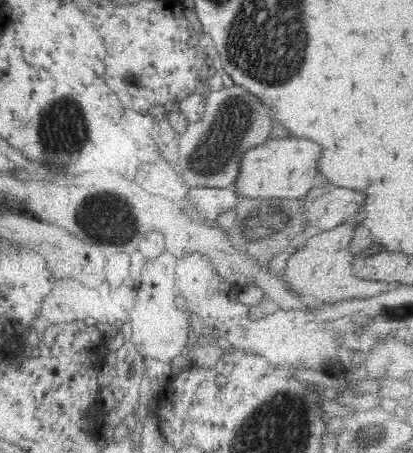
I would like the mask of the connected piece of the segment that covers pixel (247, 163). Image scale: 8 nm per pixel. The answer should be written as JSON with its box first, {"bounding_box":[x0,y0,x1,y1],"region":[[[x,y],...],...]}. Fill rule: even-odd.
{"bounding_box":[229,136,321,208],"region":[[[295,136],[269,140],[243,153],[239,161],[237,178],[231,180],[229,196],[255,198],[263,208],[281,198],[305,196],[317,182],[319,172],[315,170],[319,156],[321,156],[321,146],[317,146],[313,140],[295,138]],[[277,154],[281,154],[281,158],[277,158]]]}

